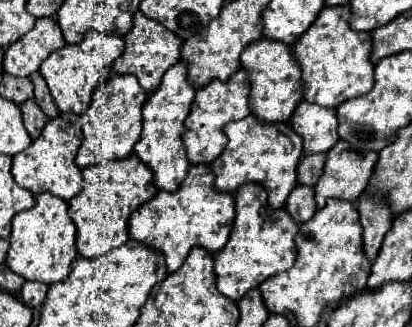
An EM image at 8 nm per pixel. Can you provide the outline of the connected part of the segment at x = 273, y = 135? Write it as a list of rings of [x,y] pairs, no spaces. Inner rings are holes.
[[[256,115],[234,121],[226,127],[228,145],[224,153],[210,163],[216,173],[216,189],[234,193],[244,183],[260,183],[268,189],[268,205],[282,207],[290,191],[298,185],[298,163],[302,157],[302,137],[288,123],[264,123]]]

